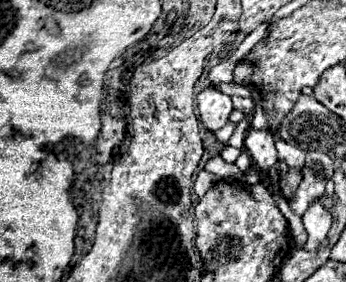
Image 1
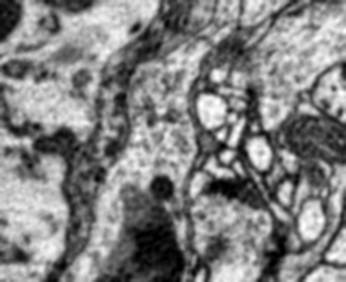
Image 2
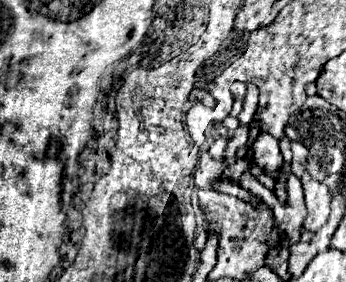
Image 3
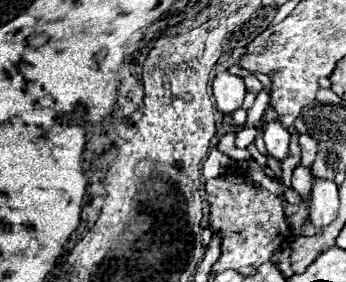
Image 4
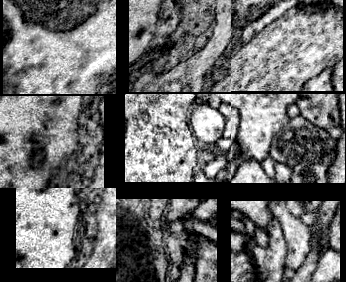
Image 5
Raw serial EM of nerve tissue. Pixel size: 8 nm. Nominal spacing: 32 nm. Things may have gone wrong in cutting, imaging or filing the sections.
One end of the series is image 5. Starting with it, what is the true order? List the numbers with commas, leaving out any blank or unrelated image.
5, 3, 4, 2, 1

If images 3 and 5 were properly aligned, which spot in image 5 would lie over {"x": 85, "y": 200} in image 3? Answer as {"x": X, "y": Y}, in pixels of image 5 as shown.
{"x": 100, "y": 195}

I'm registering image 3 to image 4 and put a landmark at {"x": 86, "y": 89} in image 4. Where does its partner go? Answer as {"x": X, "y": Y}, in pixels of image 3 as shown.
{"x": 60, "y": 125}

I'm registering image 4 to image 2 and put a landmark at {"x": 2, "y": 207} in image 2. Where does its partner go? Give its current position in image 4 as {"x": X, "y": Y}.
{"x": 17, "y": 179}

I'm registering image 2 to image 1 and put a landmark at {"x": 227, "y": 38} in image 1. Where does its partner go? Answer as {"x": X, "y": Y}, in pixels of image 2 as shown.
{"x": 226, "y": 39}

